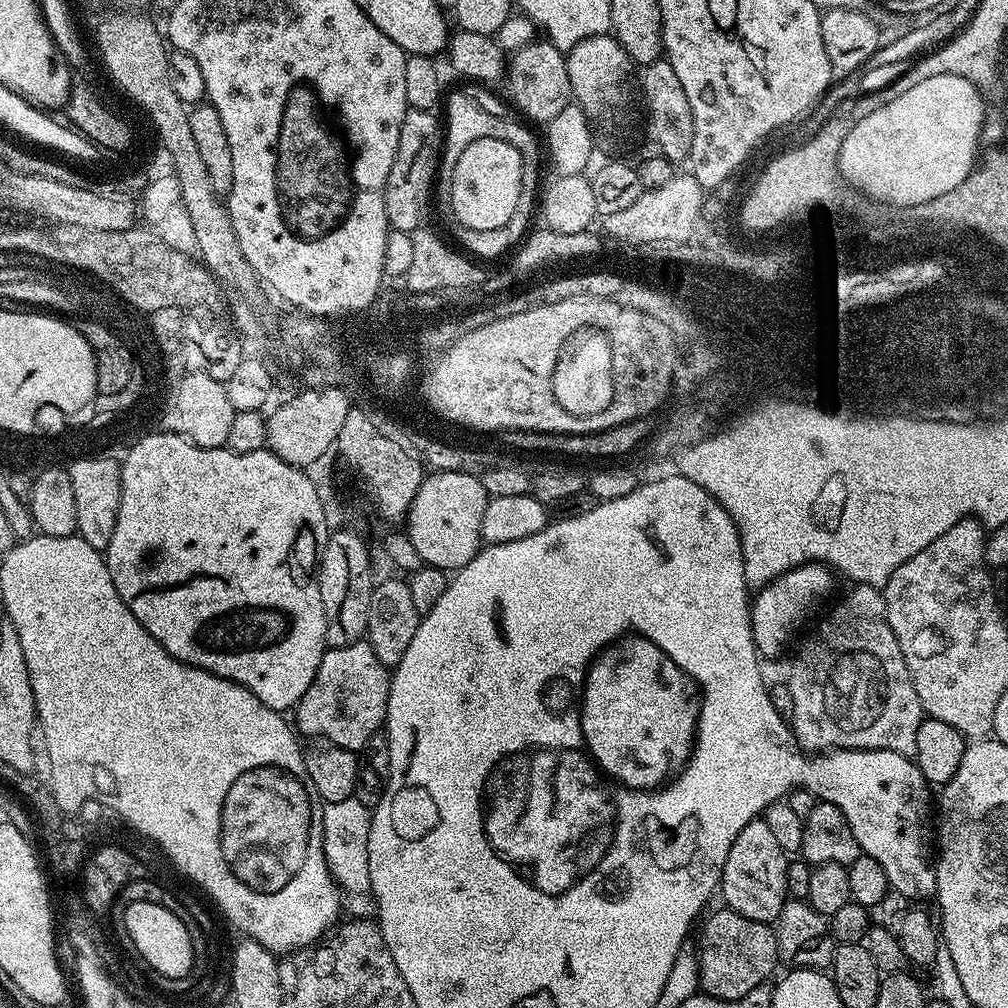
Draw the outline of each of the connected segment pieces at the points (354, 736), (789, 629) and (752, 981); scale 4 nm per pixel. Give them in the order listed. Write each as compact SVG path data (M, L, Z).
M366 642L328 648L314 682L310 682L310 690L306 690L294 709L299 735L321 736L321 741L355 753L367 749L370 738L385 727L389 683L389 669L378 662L378 654Z
M803 564L784 572L764 585L751 601L752 633L756 650L761 657L776 656L788 644L788 639L799 630L808 611L832 588L833 569L826 564Z
M720 906L700 932L698 959L703 995L719 1000L737 1000L765 983L768 975L778 968L776 933L767 924L746 918L727 906Z

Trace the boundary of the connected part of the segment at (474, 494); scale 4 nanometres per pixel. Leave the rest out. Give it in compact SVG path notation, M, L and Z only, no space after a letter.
M433 471L425 475L406 517L406 533L425 565L445 570L465 568L482 547L482 514L490 497L471 472Z

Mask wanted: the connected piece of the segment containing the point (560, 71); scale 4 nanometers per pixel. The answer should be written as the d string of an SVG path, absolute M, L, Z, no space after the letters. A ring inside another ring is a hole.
M537 38L525 48L511 53L510 63L506 68L506 81L508 80L508 92L512 95L517 110L521 112L521 117L529 116L524 118L529 121L537 120L540 126L546 126L554 118L558 118L558 114L562 114L568 104L573 103L565 57L565 53L557 50L544 38Z

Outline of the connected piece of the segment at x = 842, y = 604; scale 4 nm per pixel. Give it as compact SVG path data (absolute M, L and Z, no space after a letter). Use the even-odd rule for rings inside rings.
M856 584L852 586L852 589L833 606L828 612L828 617L809 634L804 640L804 645L800 648L800 653L796 656L796 661L792 664L792 673L786 676L786 682L790 686L790 695L794 698L794 710L790 717L790 723L792 726L792 733L796 735L796 740L799 742L801 748L813 753L813 754L824 754L829 750L839 750L842 748L861 748L862 750L890 750L891 752L897 752L903 756L912 758L916 755L916 743L918 742L918 726L926 719L926 713L924 708L920 704L920 699L918 698L918 690L914 690L914 682L912 681L912 675L910 670L906 666L906 658L902 654L902 650L898 646L898 638L894 638L894 630L890 630L890 622L888 621L888 615L886 614L886 602L884 601L884 594L881 589L870 586L869 584Z

